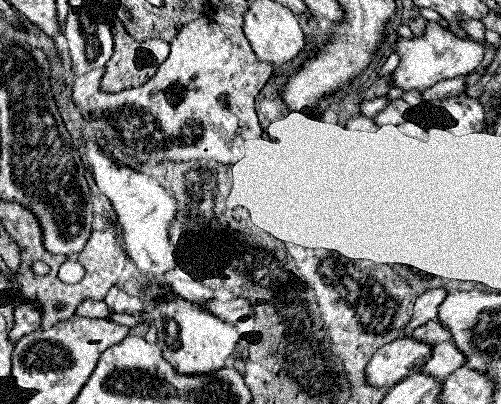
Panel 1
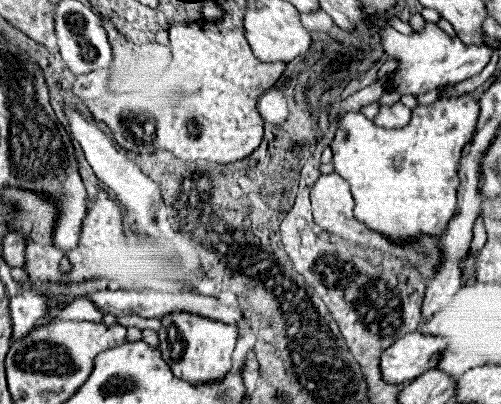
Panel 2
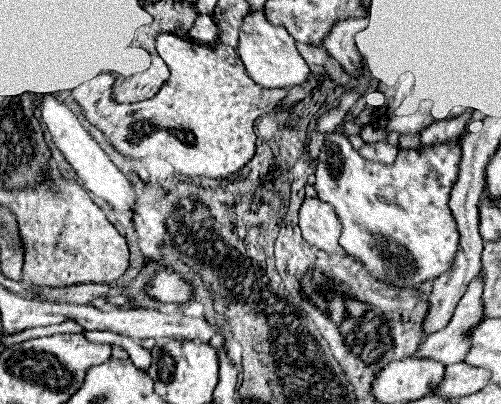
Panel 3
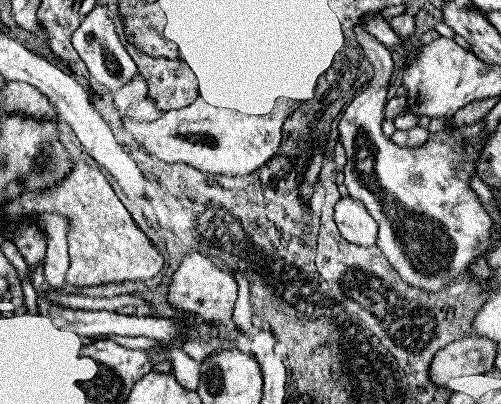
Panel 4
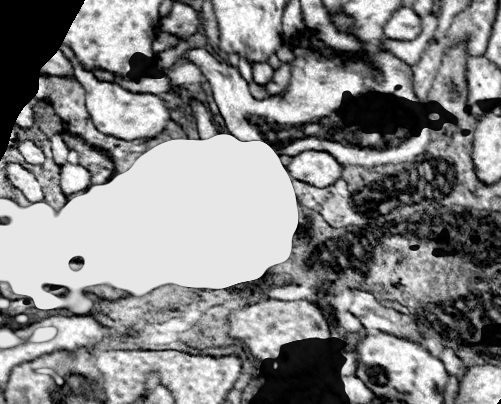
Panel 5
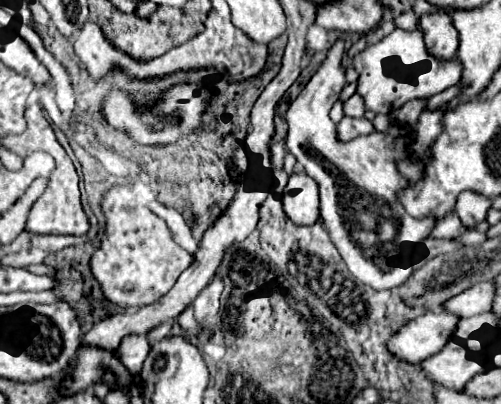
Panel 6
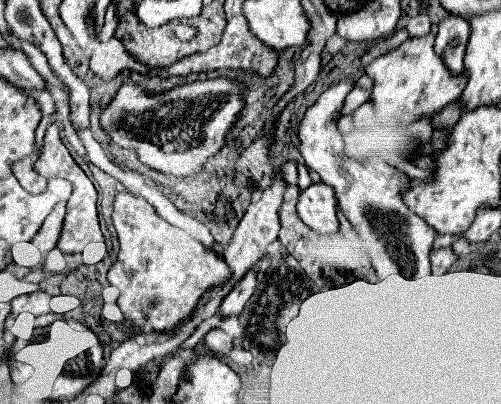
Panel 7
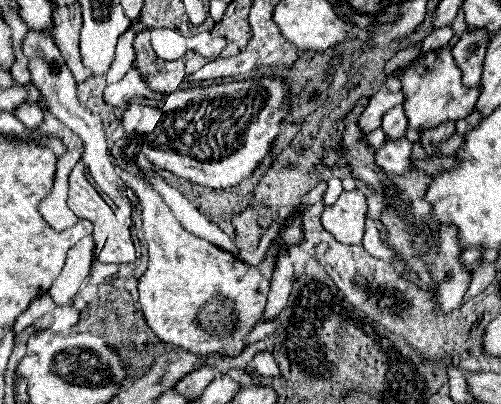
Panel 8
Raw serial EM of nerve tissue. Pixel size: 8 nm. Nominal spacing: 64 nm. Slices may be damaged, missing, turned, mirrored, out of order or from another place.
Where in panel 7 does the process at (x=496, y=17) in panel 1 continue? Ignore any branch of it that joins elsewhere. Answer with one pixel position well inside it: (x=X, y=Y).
(x=444, y=119)

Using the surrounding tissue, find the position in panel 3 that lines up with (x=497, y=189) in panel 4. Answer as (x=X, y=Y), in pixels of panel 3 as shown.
(x=469, y=219)

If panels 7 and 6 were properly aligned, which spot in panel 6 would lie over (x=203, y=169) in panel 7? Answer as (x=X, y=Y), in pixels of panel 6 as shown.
(x=185, y=156)

